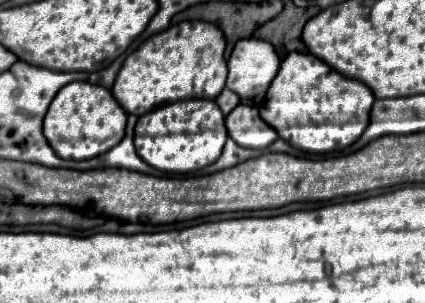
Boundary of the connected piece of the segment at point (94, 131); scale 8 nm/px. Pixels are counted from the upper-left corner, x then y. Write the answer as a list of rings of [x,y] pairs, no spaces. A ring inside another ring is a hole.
[[[85,81],[67,83],[49,105],[45,115],[43,133],[61,159],[91,159],[107,153],[125,135],[127,115],[123,107],[113,99],[111,91],[101,85],[91,85]]]

